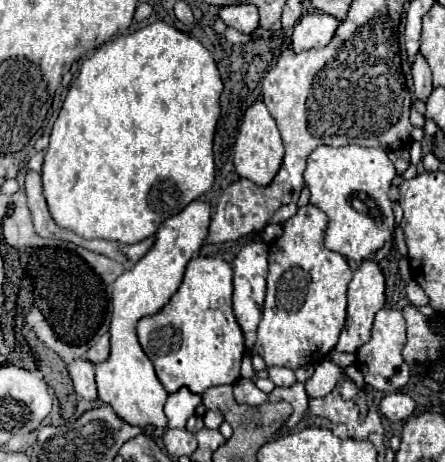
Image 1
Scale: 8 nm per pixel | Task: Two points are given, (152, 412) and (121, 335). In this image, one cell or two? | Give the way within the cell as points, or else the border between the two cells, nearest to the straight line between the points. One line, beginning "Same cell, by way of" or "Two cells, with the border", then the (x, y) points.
Same cell, by way of (134, 375)

